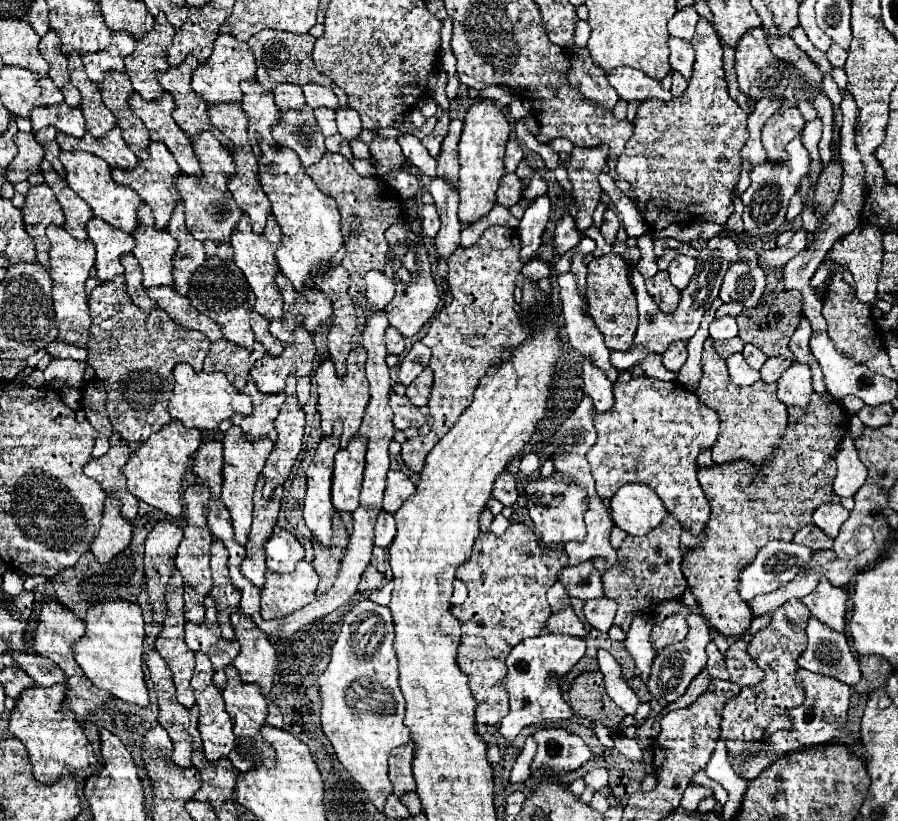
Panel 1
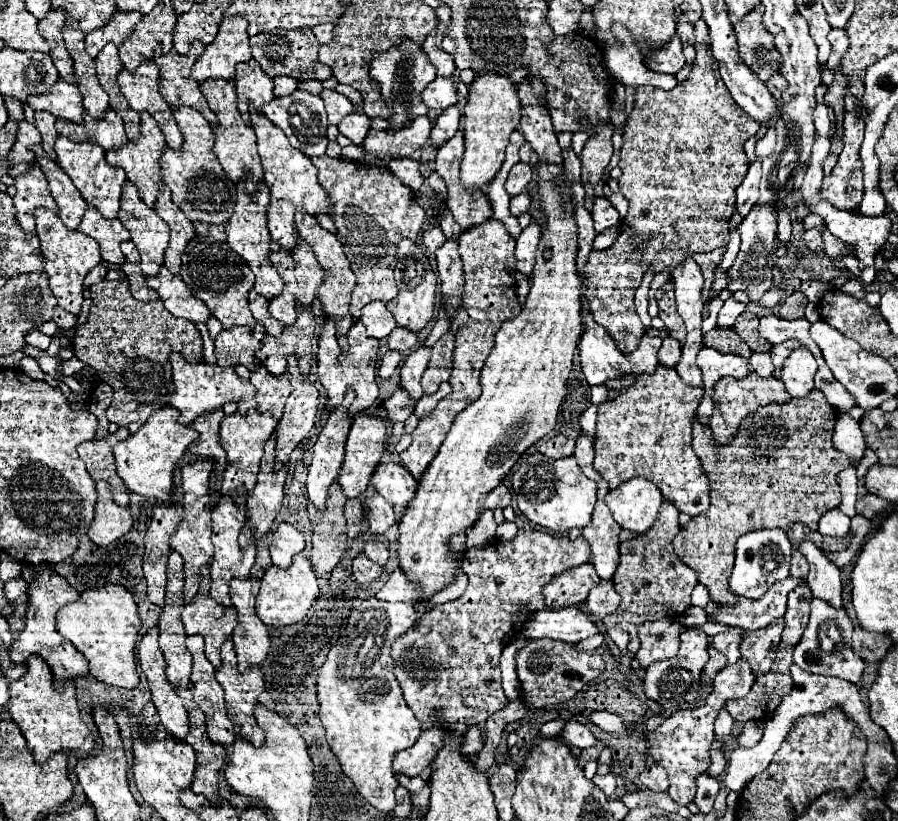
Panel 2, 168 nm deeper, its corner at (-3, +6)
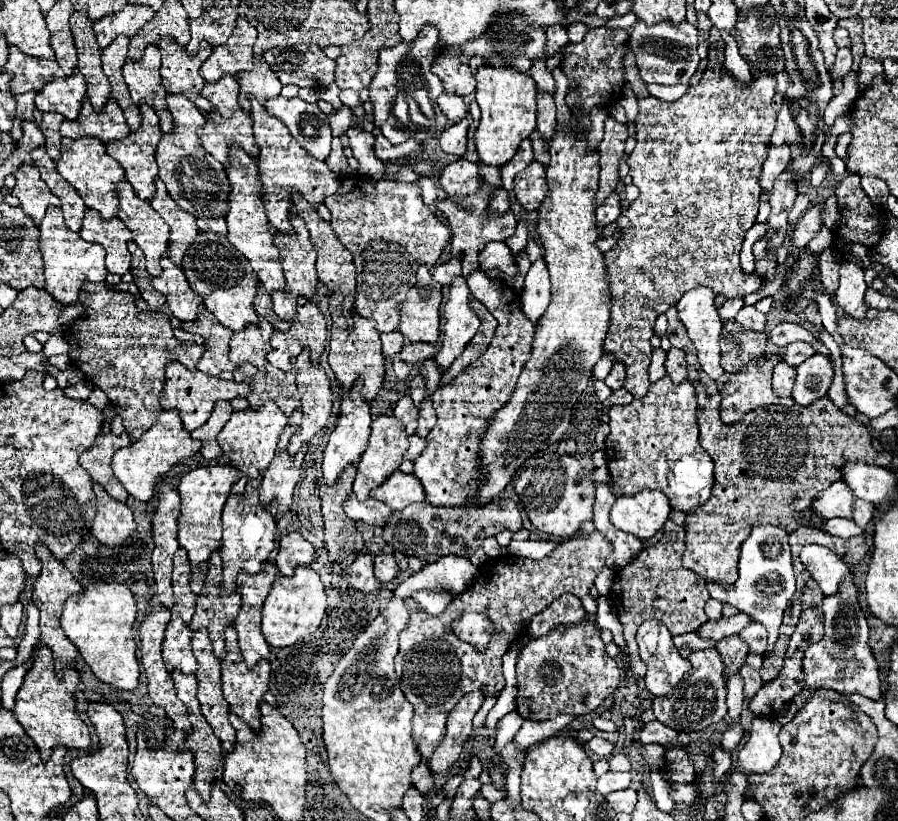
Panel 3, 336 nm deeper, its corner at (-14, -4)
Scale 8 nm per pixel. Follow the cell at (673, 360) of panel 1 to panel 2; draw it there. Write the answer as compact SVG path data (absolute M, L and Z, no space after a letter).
M665 337L657 357L659 357L661 365L675 367L675 365L679 363L679 357L681 357L681 345L679 345L679 341L677 341L677 339L673 339L673 337Z

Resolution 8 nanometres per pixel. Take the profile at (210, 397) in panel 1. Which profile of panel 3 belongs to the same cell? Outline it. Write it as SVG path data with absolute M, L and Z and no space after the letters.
M174 361L166 365L166 381L164 381L164 389L162 389L162 397L160 397L160 405L162 409L178 409L180 419L184 423L184 427L188 431L198 429L202 423L206 423L206 419L210 417L214 405L218 399L234 399L234 397L246 397L250 393L250 387L246 383L238 383L238 381L224 381L220 377L212 377L206 375L198 369L190 371L186 369L182 363Z

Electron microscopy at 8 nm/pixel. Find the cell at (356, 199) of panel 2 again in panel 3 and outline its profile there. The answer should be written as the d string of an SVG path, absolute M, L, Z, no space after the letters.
M346 179L340 189L324 201L330 209L330 225L356 263L356 311L378 323L380 333L398 327L398 305L416 285L420 265L432 267L448 245L450 229L422 203L418 183Z

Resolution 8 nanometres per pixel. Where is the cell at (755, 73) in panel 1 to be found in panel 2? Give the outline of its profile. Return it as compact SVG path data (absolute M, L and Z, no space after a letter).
M753 9L743 17L735 27L737 43L739 43L739 55L745 65L753 67L761 81L767 81L775 73L779 73L781 57L779 51L773 45L771 33L765 29L761 11Z

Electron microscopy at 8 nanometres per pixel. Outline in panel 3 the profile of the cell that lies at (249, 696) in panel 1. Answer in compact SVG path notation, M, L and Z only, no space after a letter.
M229 626L225 630L225 649L226 659L222 659L220 669L222 669L222 693L230 705L230 711L234 711L242 721L246 721L250 727L254 727L254 731L260 729L260 699L262 695L268 691L268 679L270 679L270 663L268 661L260 661L256 663L252 669L246 667L240 647L238 643L237 631L233 626Z

